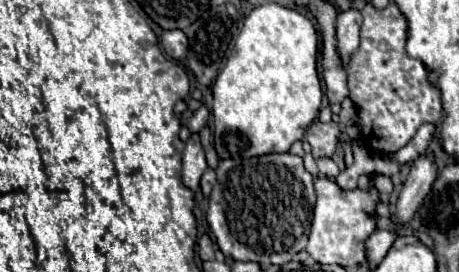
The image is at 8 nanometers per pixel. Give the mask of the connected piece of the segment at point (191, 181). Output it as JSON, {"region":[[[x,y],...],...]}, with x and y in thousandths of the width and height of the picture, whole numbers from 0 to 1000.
{"region":[[[418,493],[414,515],[405,522],[405,551],[397,574],[397,669],[405,691],[414,691],[418,706],[436,699],[436,647],[449,625],[449,581],[444,581],[444,551],[436,529],[431,493]]]}

